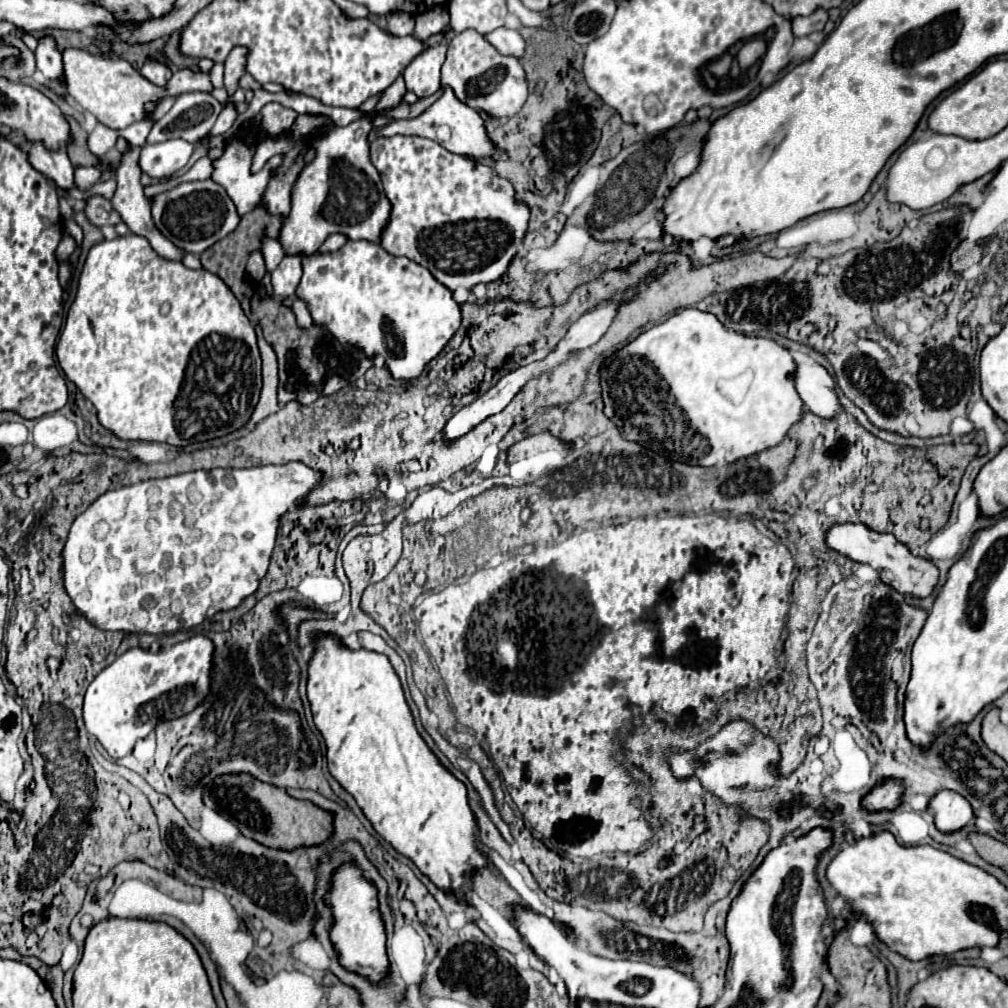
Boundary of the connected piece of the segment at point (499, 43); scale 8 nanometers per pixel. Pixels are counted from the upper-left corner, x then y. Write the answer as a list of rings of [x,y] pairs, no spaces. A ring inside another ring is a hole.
[[[497,27],[495,31],[487,33],[485,39],[503,55],[513,55],[513,57],[521,57],[525,51],[525,41],[519,35],[519,31],[515,29],[507,29],[507,27]]]

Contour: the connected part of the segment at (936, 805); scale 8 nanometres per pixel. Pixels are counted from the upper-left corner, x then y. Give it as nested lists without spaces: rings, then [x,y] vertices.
[[[937,791],[929,799],[929,809],[933,809],[935,825],[939,831],[957,831],[973,821],[971,805],[955,791]]]

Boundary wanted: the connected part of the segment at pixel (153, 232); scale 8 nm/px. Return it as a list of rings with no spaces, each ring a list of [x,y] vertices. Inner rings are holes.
[[[131,147],[131,149],[121,157],[121,167],[117,169],[117,179],[115,179],[115,181],[117,181],[117,191],[115,191],[115,197],[113,197],[111,203],[113,203],[115,211],[121,215],[121,221],[127,223],[127,227],[131,229],[131,233],[145,237],[145,239],[151,243],[151,247],[155,249],[155,253],[157,253],[159,257],[169,259],[169,261],[183,261],[185,251],[179,249],[179,247],[175,247],[175,245],[155,227],[155,223],[153,223],[151,205],[149,205],[149,199],[145,197],[143,185],[141,185],[141,181],[139,181],[141,169],[139,169],[139,165],[137,165],[137,159],[139,159],[139,147]]]

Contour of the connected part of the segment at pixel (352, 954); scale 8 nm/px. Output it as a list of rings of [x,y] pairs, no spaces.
[[[355,861],[341,863],[331,875],[331,889],[325,893],[325,905],[331,909],[333,925],[329,939],[337,953],[339,965],[351,973],[367,977],[377,985],[389,973],[389,961],[385,951],[385,925],[379,911],[377,887],[363,875]]]

